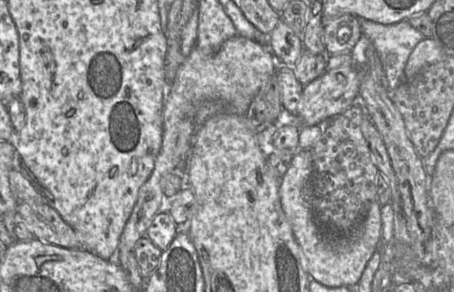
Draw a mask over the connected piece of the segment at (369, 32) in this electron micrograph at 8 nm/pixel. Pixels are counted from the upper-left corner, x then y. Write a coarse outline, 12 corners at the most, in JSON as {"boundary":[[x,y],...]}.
{"boundary":[[359,18],[374,46],[388,90],[398,88],[407,60],[425,37],[407,20],[380,24]]}

